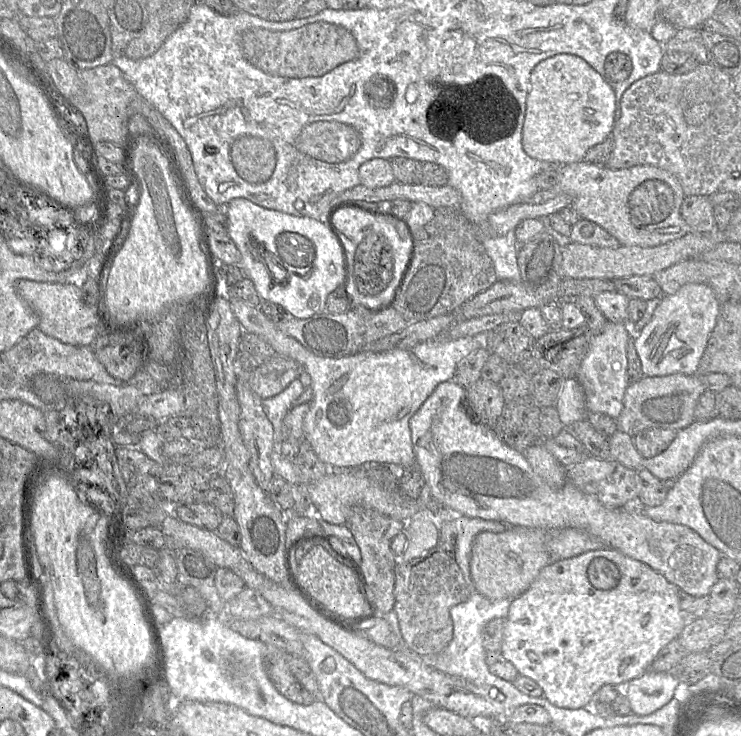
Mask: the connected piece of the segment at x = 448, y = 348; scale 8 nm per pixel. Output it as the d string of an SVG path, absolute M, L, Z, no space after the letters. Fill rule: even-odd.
M231 298L230 306L239 323L241 324L243 330L247 333L252 333L257 335L268 345L272 347L276 354L291 358L298 362L303 371L307 372L311 379L311 387L313 389L313 398L309 402L310 409L306 414L304 423L303 423L303 438L306 439L313 450L315 451L318 458L328 465L331 469L344 469L360 466L364 463L382 463L382 464L396 464L398 467L406 468L412 466L415 462L415 454L413 450L413 444L411 440L411 431L410 431L410 419L413 414L420 408L424 401L432 394L434 389L438 384L445 381L452 381L455 377L455 371L457 364L470 353L475 351L481 346L481 337L476 336L466 336L461 337L456 340L436 340L430 339L424 342L420 342L413 347L406 349L395 349L391 351L381 352L381 353L372 353L367 351L360 351L355 354L341 357L341 358L325 358L318 357L312 352L307 350L302 346L296 339L288 336L283 331L281 331L276 324L268 320L257 307L253 307L239 298Z

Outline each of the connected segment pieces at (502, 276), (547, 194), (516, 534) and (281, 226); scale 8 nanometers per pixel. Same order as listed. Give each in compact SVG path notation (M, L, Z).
M514 231L500 237L486 237L482 244L491 258L498 280L520 282L518 244Z
M584 161L562 165L556 186L549 190L537 190L527 203L545 202L558 194L568 194L572 206L581 219L592 221L615 237L620 245L654 247L686 235L690 228L681 215L685 198L682 186L676 176L653 165L636 165L624 169L611 169Z
M523 526L508 527L501 533L481 532L475 537L472 545L471 577L476 591L490 600L518 597L529 588L540 571L550 564L550 557L546 548L546 535L549 530Z
M234 199L230 201L224 208L228 220L228 236L232 239L237 249L241 253L241 268L244 270L246 278L250 278L255 289L262 300L269 301L280 305L294 318L306 319L316 314L325 312L325 303L328 295L342 285L343 270L339 245L326 227L324 220L316 220L309 217L297 217L285 214L279 211L266 209L264 207L253 204L246 199Z

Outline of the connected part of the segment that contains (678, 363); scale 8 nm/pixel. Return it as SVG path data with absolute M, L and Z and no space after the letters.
M688 283L675 294L662 296L649 323L634 332L632 337L644 375L698 374L700 360L715 328L720 308L713 289L707 284Z

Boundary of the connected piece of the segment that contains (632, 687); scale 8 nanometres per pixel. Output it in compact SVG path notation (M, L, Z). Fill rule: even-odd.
M646 671L628 682L627 697L633 714L646 716L666 705L679 681L669 673Z

